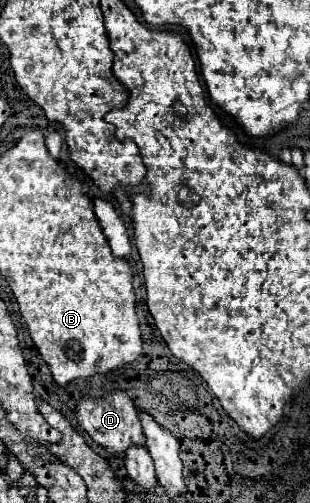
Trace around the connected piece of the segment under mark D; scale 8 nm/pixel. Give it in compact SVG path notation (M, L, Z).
M121 389L113 391L109 397L77 399L75 413L77 413L77 423L81 425L81 429L85 429L95 443L103 445L107 451L111 451L115 455L123 455L127 451L127 447L131 447L131 445L145 445L145 435L143 435L143 429L141 429L141 423L137 417L135 403Z

